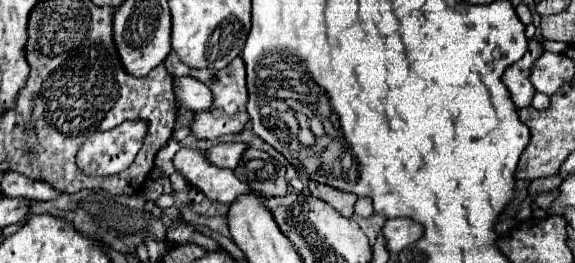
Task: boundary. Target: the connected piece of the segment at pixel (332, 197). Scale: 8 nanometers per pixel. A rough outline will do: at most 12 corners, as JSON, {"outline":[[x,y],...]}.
{"outline":[[309,181],[313,197],[343,217],[353,215],[355,195]]}

